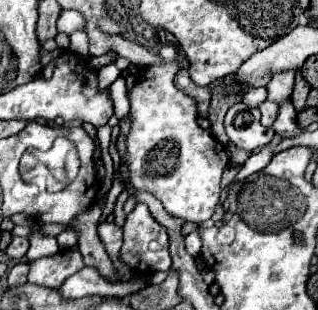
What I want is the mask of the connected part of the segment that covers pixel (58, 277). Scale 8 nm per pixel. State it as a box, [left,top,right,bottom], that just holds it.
[29,250,85,289]

